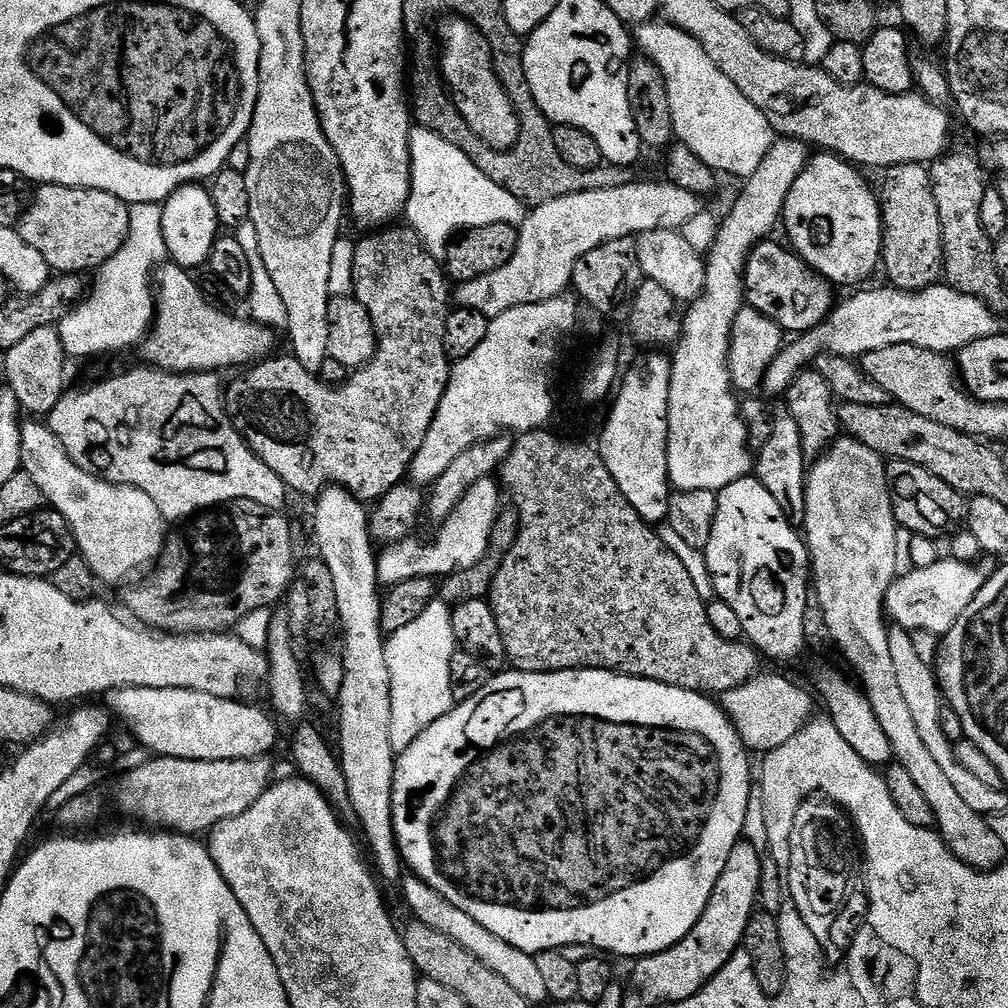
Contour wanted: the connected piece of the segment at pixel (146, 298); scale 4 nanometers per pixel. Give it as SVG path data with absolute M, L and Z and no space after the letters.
M144 204L139 207L134 234L128 237L121 251L105 262L100 275L102 280L96 289L69 315L68 341L75 355L98 356L137 346L147 339L153 329L158 304L154 302L154 270L167 263L170 253L165 237L167 209L163 205Z

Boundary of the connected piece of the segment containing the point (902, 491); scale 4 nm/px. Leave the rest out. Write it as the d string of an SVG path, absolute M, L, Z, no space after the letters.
M888 460L886 467L888 483L892 489L892 506L896 523L903 531L905 528L912 536L948 538L965 527L968 505L958 490L946 486L946 482L930 474L930 470L914 466L914 462Z

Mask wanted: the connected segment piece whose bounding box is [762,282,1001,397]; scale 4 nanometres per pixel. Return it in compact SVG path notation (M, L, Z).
M947 283L934 284L930 288L922 289L921 292L899 292L891 286L883 287L872 288L869 292L860 292L857 296L842 301L841 304L839 301L823 324L797 335L793 339L796 340L793 344L792 341L785 343L764 376L762 392L765 394L763 395L783 397L797 374L807 369L813 362L819 361L825 354L859 358L870 354L870 350L886 350L886 346L918 346L931 352L956 354L970 342L978 342L987 336L995 336L1001 331L1000 324L996 321L999 320L997 313L993 312L988 305L983 304L976 296L962 294L957 288Z

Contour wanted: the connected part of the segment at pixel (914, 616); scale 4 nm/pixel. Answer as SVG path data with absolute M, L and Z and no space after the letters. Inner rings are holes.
M951 558L937 559L925 568L912 568L890 586L884 599L886 616L893 625L909 632L949 632L960 615L974 602L978 590L988 581L990 568L980 563L964 563Z

